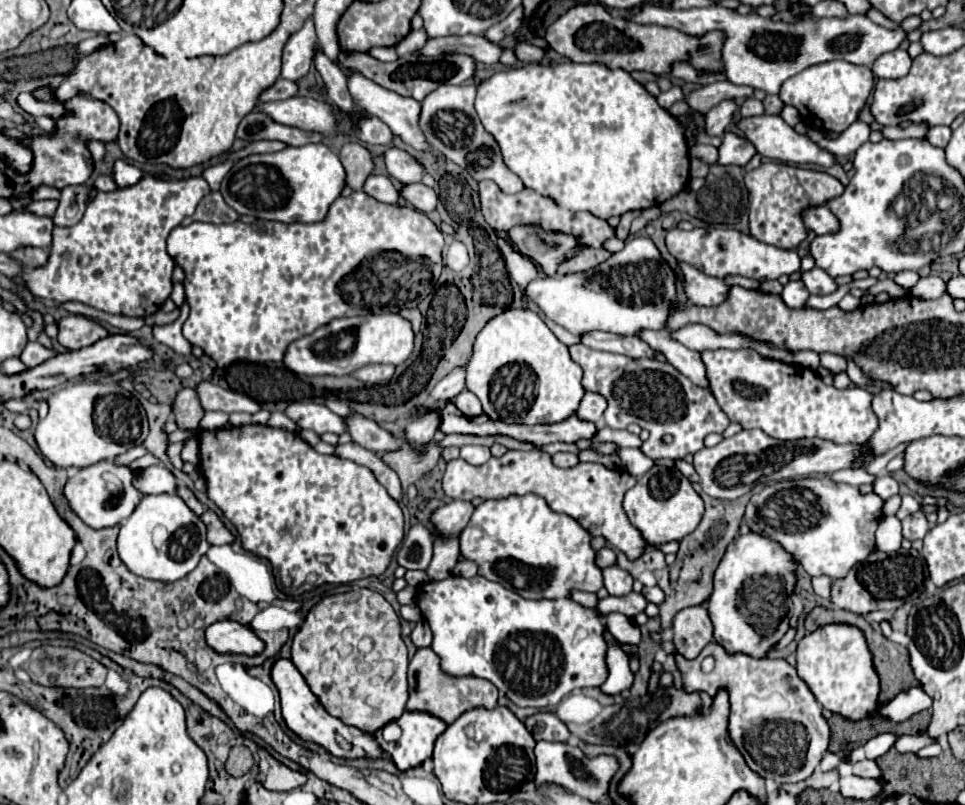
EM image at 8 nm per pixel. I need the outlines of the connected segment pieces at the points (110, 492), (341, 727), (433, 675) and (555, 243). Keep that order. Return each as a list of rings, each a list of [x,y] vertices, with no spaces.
[[[99,462],[87,468],[81,468],[73,478],[65,484],[65,498],[69,500],[71,510],[91,528],[101,530],[119,524],[129,518],[137,508],[141,494],[133,488],[133,470],[127,466],[117,466],[113,462]]]
[[[279,658],[275,664],[273,664],[273,670],[271,670],[271,678],[273,678],[273,684],[277,686],[279,690],[279,698],[281,698],[281,712],[283,712],[283,718],[287,722],[287,726],[301,738],[301,740],[309,740],[309,742],[315,742],[319,746],[323,746],[329,754],[333,756],[339,756],[339,758],[363,758],[367,756],[367,752],[363,748],[353,748],[351,752],[345,752],[333,738],[333,732],[341,732],[345,738],[353,740],[355,736],[361,736],[365,732],[361,732],[359,728],[355,726],[347,726],[343,724],[339,718],[331,716],[319,702],[319,698],[311,692],[311,688],[307,686],[305,678],[299,674],[299,670],[295,668],[295,664],[291,660],[285,660],[285,658]]]
[[[419,648],[415,652],[415,656],[409,660],[407,680],[409,680],[409,700],[405,704],[405,710],[433,714],[445,724],[455,722],[467,710],[473,710],[479,706],[491,710],[497,706],[497,688],[489,680],[481,680],[473,676],[455,678],[445,674],[439,666],[437,654],[431,648]]]
[[[515,226],[513,230],[509,230],[509,240],[521,254],[535,260],[547,276],[553,276],[557,258],[561,258],[561,254],[573,254],[573,250],[581,248],[581,244],[577,244],[575,238],[569,238],[567,234],[547,236],[533,226]]]

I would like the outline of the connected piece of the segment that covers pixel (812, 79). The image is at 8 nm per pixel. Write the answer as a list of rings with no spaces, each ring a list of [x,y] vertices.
[[[845,60],[823,62],[817,66],[809,66],[799,74],[791,76],[779,92],[779,98],[785,104],[791,104],[799,110],[801,120],[807,126],[827,130],[827,132],[843,132],[855,120],[859,110],[865,106],[869,94],[873,92],[873,72],[869,66],[857,66]]]

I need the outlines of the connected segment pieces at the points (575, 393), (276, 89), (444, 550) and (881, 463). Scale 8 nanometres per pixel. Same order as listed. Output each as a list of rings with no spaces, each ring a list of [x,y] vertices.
[[[507,308],[483,326],[475,338],[473,354],[467,362],[465,374],[467,388],[477,394],[483,404],[483,412],[493,420],[503,420],[509,424],[533,426],[541,422],[561,422],[577,412],[577,406],[585,394],[581,386],[581,366],[569,358],[567,346],[559,342],[547,324],[529,308]]]
[[[279,78],[269,90],[261,94],[261,102],[275,102],[275,100],[287,100],[297,94],[297,82]]]
[[[437,538],[435,548],[433,548],[433,560],[427,568],[427,576],[431,580],[449,578],[457,560],[459,560],[459,540],[457,538]]]
[[[909,443],[899,444],[889,452],[885,453],[883,456],[874,459],[866,468],[867,472],[873,475],[877,475],[881,470],[885,469],[889,460],[893,459],[895,456],[903,453],[903,450],[908,446]]]

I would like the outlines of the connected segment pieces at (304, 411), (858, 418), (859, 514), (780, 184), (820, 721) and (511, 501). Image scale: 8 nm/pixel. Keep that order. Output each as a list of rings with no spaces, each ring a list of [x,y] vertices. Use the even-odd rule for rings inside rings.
[[[291,402],[285,408],[285,414],[303,430],[313,430],[317,434],[345,432],[345,422],[341,416],[333,414],[327,406],[315,402]]]
[[[739,348],[739,350],[703,350],[701,360],[707,370],[709,392],[713,394],[719,408],[727,414],[731,422],[739,422],[741,428],[759,428],[767,436],[791,442],[801,438],[821,438],[835,444],[849,442],[861,444],[873,430],[877,430],[877,416],[871,410],[873,394],[863,388],[845,388],[837,390],[835,386],[825,386],[817,372],[801,366],[801,364],[785,364],[779,360],[761,358],[753,348]]]
[[[827,476],[817,478],[801,478],[801,480],[783,480],[773,482],[761,488],[751,496],[743,522],[751,532],[763,534],[783,546],[785,552],[793,556],[795,562],[803,566],[809,576],[829,576],[829,578],[845,578],[845,574],[857,564],[863,562],[875,550],[875,530],[881,518],[883,500],[873,492],[863,496],[855,486],[837,484]]]
[[[781,162],[761,164],[757,170],[745,174],[745,186],[749,190],[749,230],[757,240],[777,246],[777,248],[795,248],[807,236],[807,228],[801,218],[805,206],[821,206],[829,198],[841,194],[843,184],[829,176],[827,172],[789,166]]]
[[[709,642],[697,658],[687,660],[675,654],[675,662],[685,692],[707,692],[711,698],[721,688],[729,692],[729,734],[753,772],[777,784],[799,782],[813,774],[827,752],[829,726],[821,716],[821,706],[817,706],[817,700],[787,660],[769,656],[751,658],[743,652],[729,654],[721,644]],[[707,654],[715,656],[715,670],[709,674],[701,670],[701,660]]]
[[[509,494],[499,500],[481,502],[459,540],[461,554],[479,566],[479,576],[499,582],[529,600],[571,598],[571,590],[597,592],[603,586],[601,568],[595,564],[591,532],[575,518],[553,512],[537,494]],[[543,568],[547,568],[547,580],[537,578]]]

